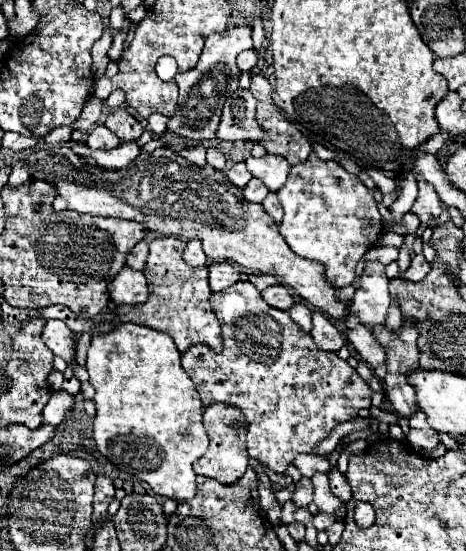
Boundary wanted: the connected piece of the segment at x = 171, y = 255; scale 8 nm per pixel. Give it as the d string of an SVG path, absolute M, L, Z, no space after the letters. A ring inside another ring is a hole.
M162 237L150 241L150 255L146 259L144 277L150 287L148 301L142 305L122 305L114 309L114 315L122 323L138 323L146 327L154 327L156 331L168 333L178 351L186 353L190 345L208 345L212 351L220 353L222 337L220 337L220 323L210 307L210 287L208 271L194 269L184 263L184 241L176 237ZM194 301L194 303L192 303Z

